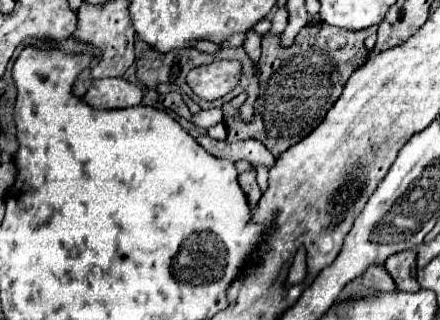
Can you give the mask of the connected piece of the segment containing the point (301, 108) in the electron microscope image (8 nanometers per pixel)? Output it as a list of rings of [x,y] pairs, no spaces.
[[[315,23],[303,27],[295,37],[295,43],[287,49],[279,47],[277,35],[265,35],[261,41],[261,59],[257,63],[259,97],[253,105],[253,121],[241,121],[237,113],[233,115],[233,109],[225,109],[223,105],[227,139],[261,139],[275,157],[299,143],[325,119],[327,111],[339,99],[349,75],[365,63],[369,51],[363,41],[367,35],[375,33],[377,27],[379,25],[365,31],[345,31],[341,27]]]

